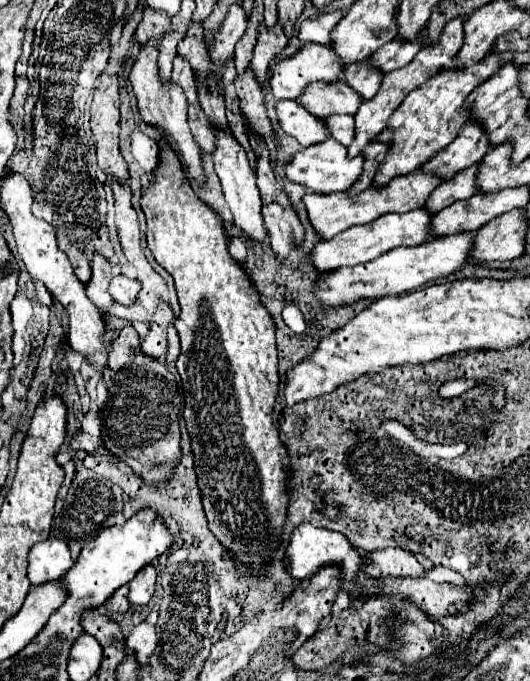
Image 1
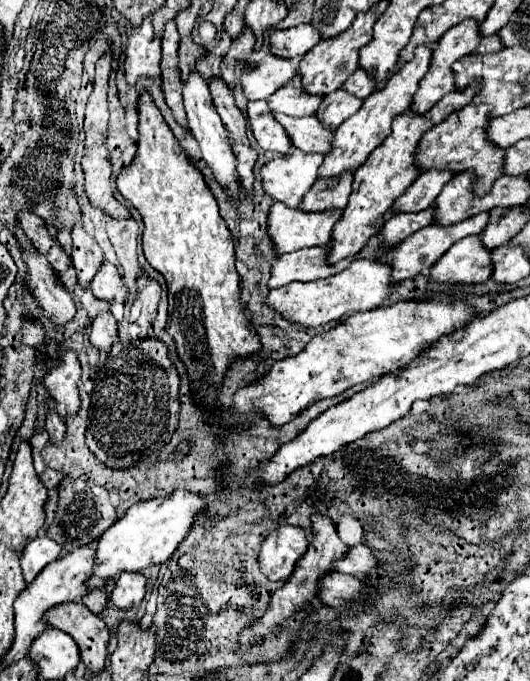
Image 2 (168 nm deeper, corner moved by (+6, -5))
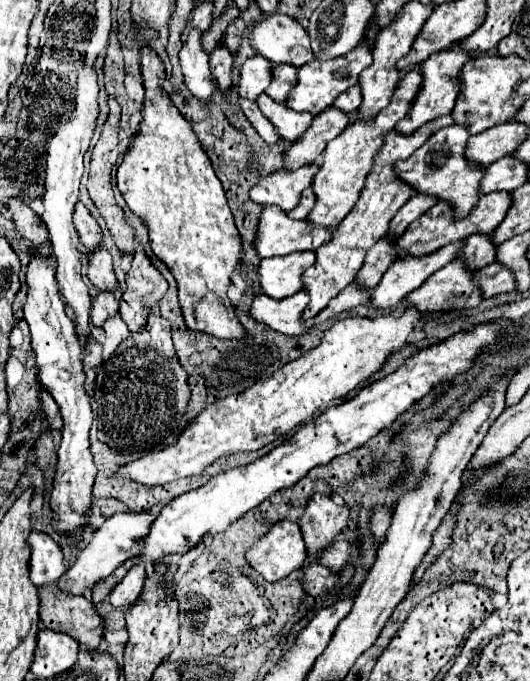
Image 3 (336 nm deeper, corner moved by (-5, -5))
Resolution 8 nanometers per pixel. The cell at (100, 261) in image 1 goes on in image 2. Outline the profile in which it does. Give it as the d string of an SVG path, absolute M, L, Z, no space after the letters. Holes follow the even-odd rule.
M75 224L71 228L71 238L73 238L73 250L71 250L73 268L77 270L79 282L83 286L89 286L89 282L93 280L93 274L97 274L103 262L103 252L95 242L95 238L89 236L81 224Z

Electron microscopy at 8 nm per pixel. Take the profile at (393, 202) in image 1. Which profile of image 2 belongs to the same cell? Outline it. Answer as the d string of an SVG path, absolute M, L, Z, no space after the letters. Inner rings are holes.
M273 202L267 216L267 232L277 254L295 252L303 246L325 246L331 240L331 230L339 220L339 210L317 214L301 214L295 208Z

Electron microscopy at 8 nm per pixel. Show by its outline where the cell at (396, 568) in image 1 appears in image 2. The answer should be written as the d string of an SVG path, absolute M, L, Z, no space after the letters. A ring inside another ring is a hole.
M355 544L347 550L347 554L339 560L333 562L331 570L335 572L343 572L343 574L351 574L351 576L367 576L377 568L377 560L371 554L371 550L365 544Z

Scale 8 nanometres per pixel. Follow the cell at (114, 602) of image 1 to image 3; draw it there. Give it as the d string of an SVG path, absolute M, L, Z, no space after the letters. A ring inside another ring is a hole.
M126 560L126 562L122 562L108 578L100 580L100 582L92 588L92 602L94 602L94 604L100 604L100 602L112 592L112 588L128 574L128 570L132 568L132 564L134 564L132 560Z

